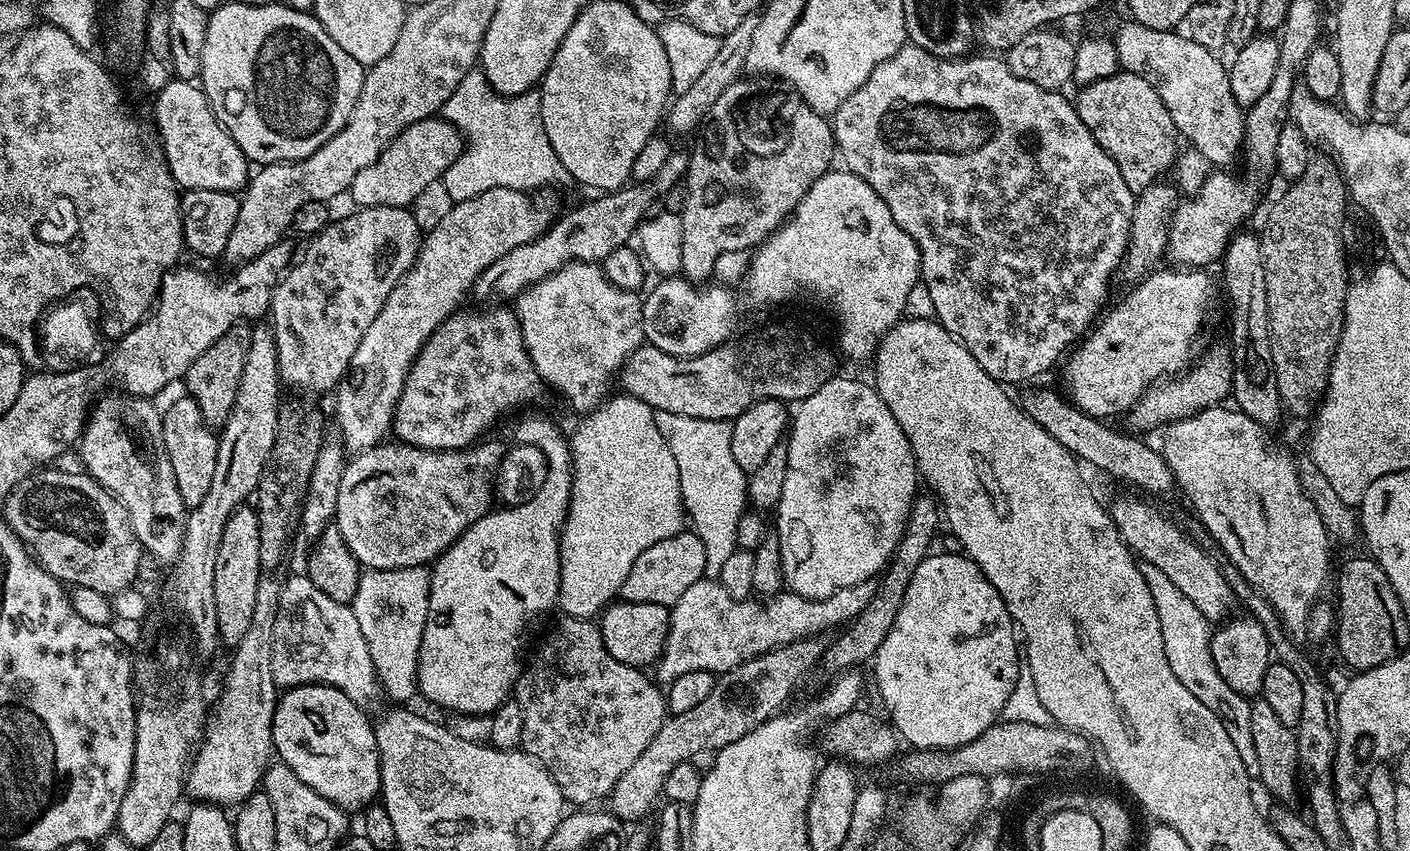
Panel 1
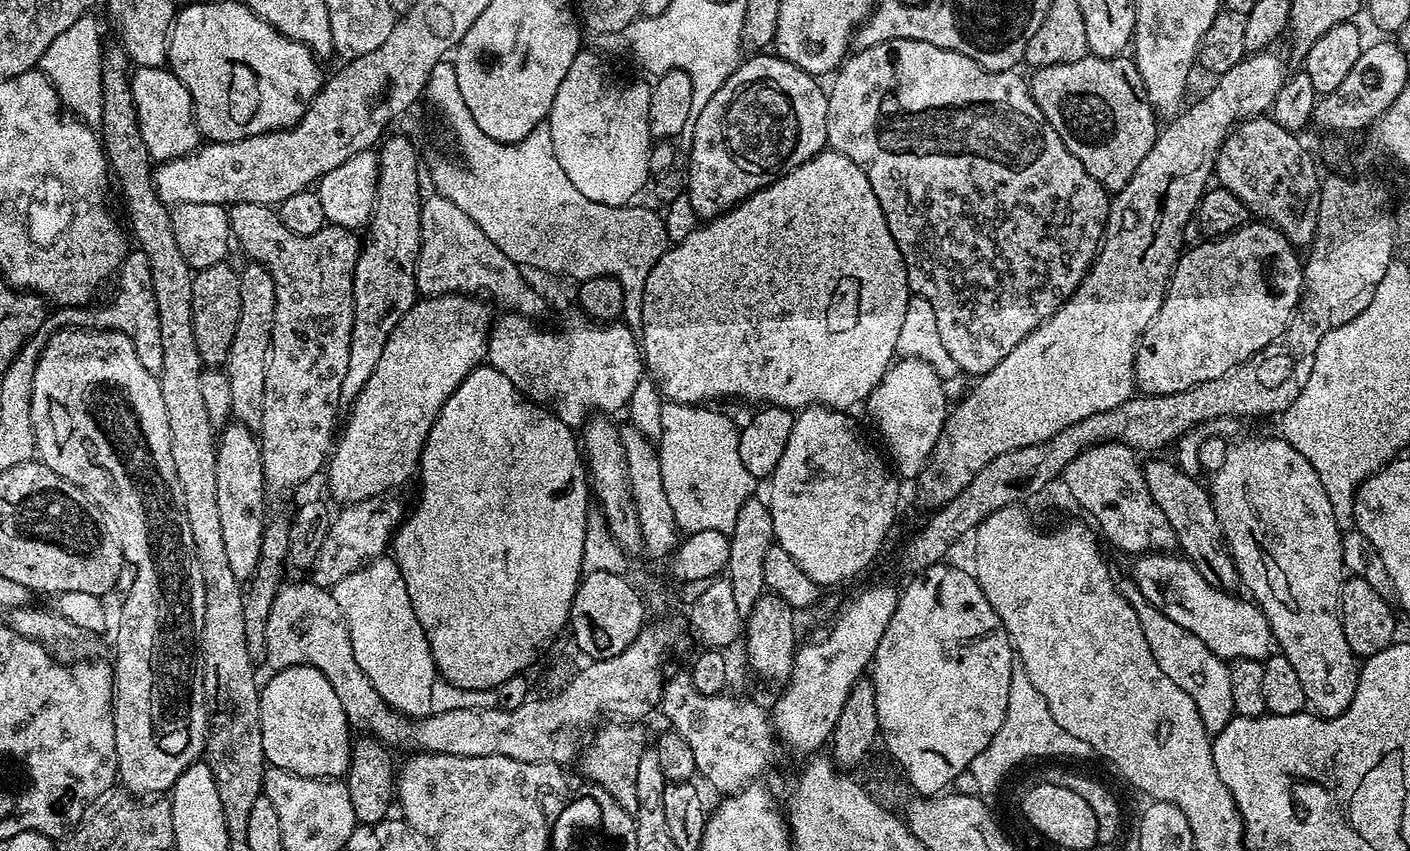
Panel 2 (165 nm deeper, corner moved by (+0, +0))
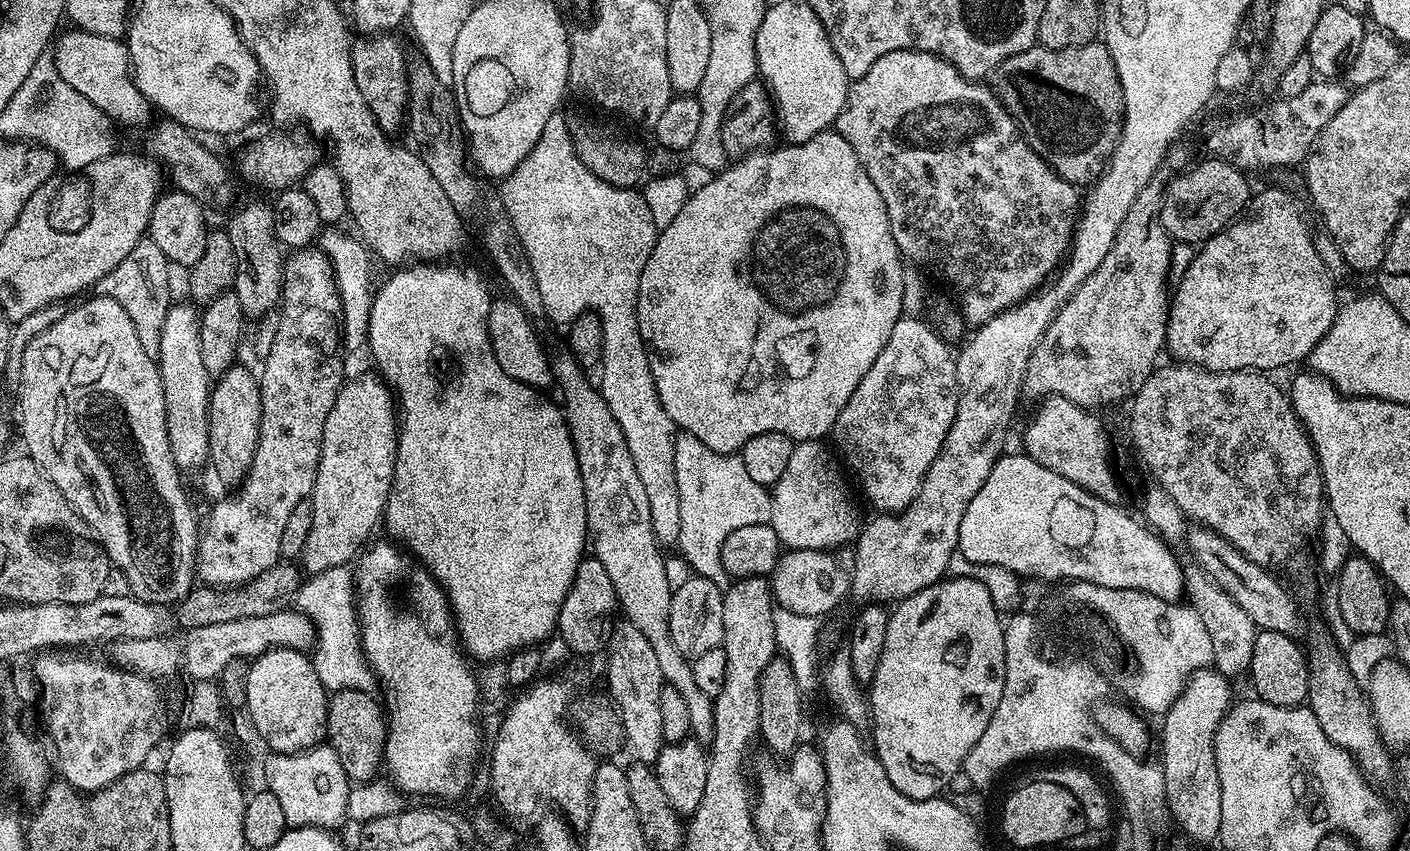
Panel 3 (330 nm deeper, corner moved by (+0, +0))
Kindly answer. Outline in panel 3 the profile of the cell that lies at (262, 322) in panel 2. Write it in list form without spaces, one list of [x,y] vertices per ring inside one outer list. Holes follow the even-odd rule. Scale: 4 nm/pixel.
[[[252,200],[238,208],[231,213],[233,216],[226,224],[226,231],[230,234],[230,242],[234,245],[236,255],[236,273],[231,291],[238,294],[238,302],[242,302],[245,317],[264,316],[271,308],[273,311],[279,305],[280,297],[284,295],[286,256],[280,239],[274,234],[271,207],[260,200]]]

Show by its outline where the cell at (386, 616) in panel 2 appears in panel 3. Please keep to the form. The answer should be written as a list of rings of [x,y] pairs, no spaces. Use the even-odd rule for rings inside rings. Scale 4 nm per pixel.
[[[340,565],[309,575],[296,591],[294,604],[316,625],[316,642],[310,659],[325,690],[333,694],[349,688],[371,693],[374,677],[360,650],[360,626],[356,619],[353,569]]]

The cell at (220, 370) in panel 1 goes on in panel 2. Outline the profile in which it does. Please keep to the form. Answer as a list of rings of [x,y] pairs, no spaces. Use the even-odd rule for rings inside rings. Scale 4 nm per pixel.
[[[225,262],[223,264],[215,264],[214,266],[206,266],[205,268],[199,269],[193,275],[192,277],[192,285],[194,286],[194,342],[198,342],[198,354],[200,355],[200,358],[202,362],[205,364],[205,366],[224,366],[227,365],[228,363],[228,351],[230,350],[230,342],[234,342],[234,330],[238,330],[238,310],[242,310],[242,294],[240,293],[240,274],[239,271],[234,267],[233,269],[231,268],[231,263]]]

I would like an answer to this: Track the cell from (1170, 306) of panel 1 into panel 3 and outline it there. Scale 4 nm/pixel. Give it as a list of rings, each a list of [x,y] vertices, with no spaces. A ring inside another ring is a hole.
[[[1268,188],[1265,192],[1260,192],[1251,197],[1248,207],[1243,213],[1236,217],[1228,227],[1218,234],[1214,234],[1203,244],[1199,245],[1198,251],[1193,255],[1190,266],[1185,272],[1179,273],[1180,285],[1176,288],[1176,294],[1170,298],[1168,310],[1168,339],[1166,341],[1167,351],[1172,351],[1171,359],[1181,364],[1194,364],[1198,368],[1205,368],[1211,372],[1263,372],[1271,373],[1271,368],[1284,368],[1287,364],[1296,364],[1307,361],[1308,355],[1326,338],[1330,326],[1334,322],[1338,311],[1336,304],[1337,285],[1332,280],[1322,262],[1318,258],[1318,250],[1314,246],[1312,237],[1313,229],[1308,229],[1308,224],[1304,221],[1304,216],[1300,213],[1300,208],[1296,205],[1296,200],[1288,192],[1283,192],[1280,188]]]

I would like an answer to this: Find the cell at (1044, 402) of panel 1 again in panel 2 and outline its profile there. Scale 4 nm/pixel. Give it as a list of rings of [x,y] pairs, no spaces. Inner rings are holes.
[[[1171,459],[1168,460],[1152,460],[1143,465],[1150,498],[1158,502],[1158,510],[1162,510],[1170,526],[1174,526],[1176,543],[1184,559],[1191,562],[1194,570],[1198,570],[1198,574],[1202,574],[1210,586],[1235,593],[1241,587],[1240,575],[1236,563],[1232,561],[1228,543],[1224,541],[1222,526],[1218,522],[1218,514],[1214,514],[1212,497],[1207,487],[1201,481],[1199,484],[1195,475],[1184,471]]]

